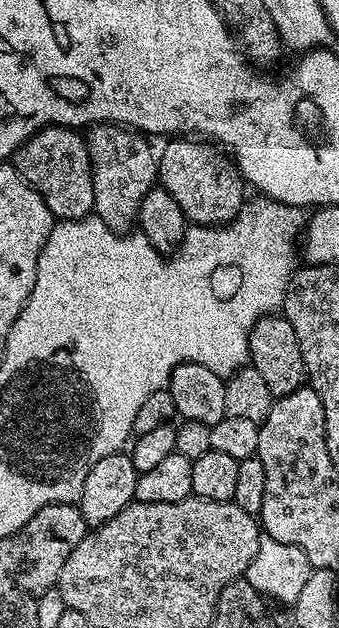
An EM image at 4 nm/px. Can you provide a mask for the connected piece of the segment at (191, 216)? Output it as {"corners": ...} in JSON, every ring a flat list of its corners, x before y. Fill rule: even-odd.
{"corners":[[177,136,160,151,158,181,173,196,178,207,190,223,203,228,226,226,235,220,237,212,245,205,244,192,247,192,242,175,234,163,225,160,223,153,212,143]]}

